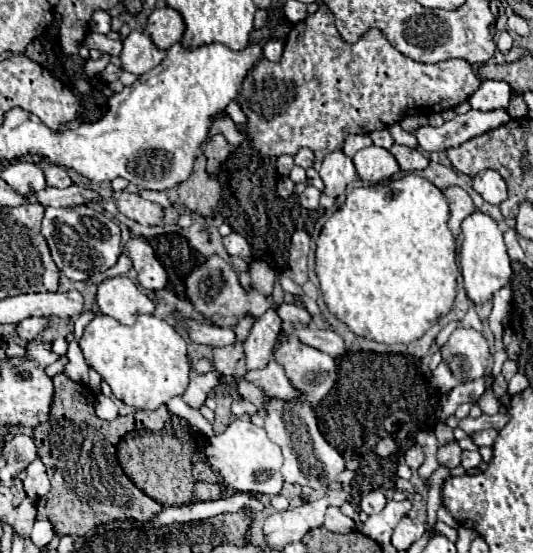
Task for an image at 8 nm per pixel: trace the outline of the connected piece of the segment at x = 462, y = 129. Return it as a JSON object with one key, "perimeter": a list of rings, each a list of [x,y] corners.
{"perimeter":[[[470,109],[464,115],[456,115],[452,121],[446,121],[442,127],[420,127],[416,129],[416,139],[420,149],[424,151],[444,151],[450,147],[458,147],[472,137],[484,135],[500,125],[506,125],[510,115],[504,109],[496,111],[474,111]]]}

